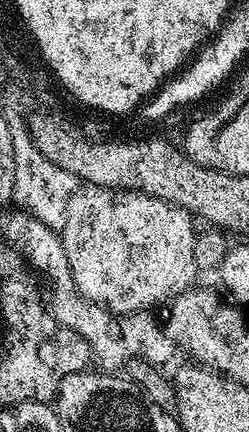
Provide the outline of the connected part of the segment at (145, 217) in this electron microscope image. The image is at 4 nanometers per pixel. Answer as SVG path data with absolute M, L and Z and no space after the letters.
M79 185L68 201L60 228L76 289L88 301L107 307L113 315L137 315L149 312L157 303L165 304L175 292L187 290L200 270L193 222L189 211L141 191Z

